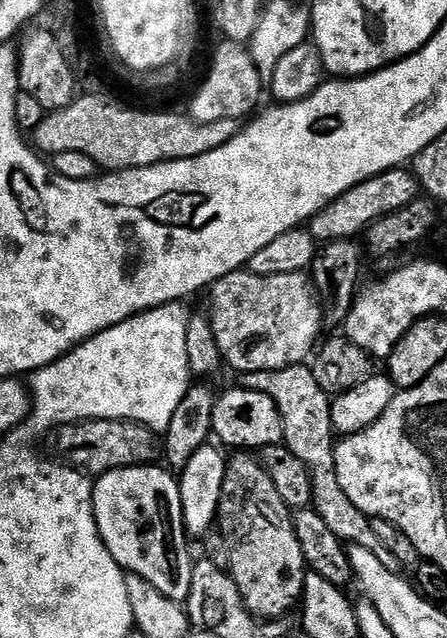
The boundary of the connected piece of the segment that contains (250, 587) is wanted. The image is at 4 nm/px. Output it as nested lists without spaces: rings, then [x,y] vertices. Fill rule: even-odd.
[[[237,453],[225,465],[223,489],[217,506],[216,526],[221,526],[229,550],[227,570],[252,615],[281,621],[301,602],[307,568],[303,545],[295,533],[294,512],[279,495],[271,475],[253,453]]]

